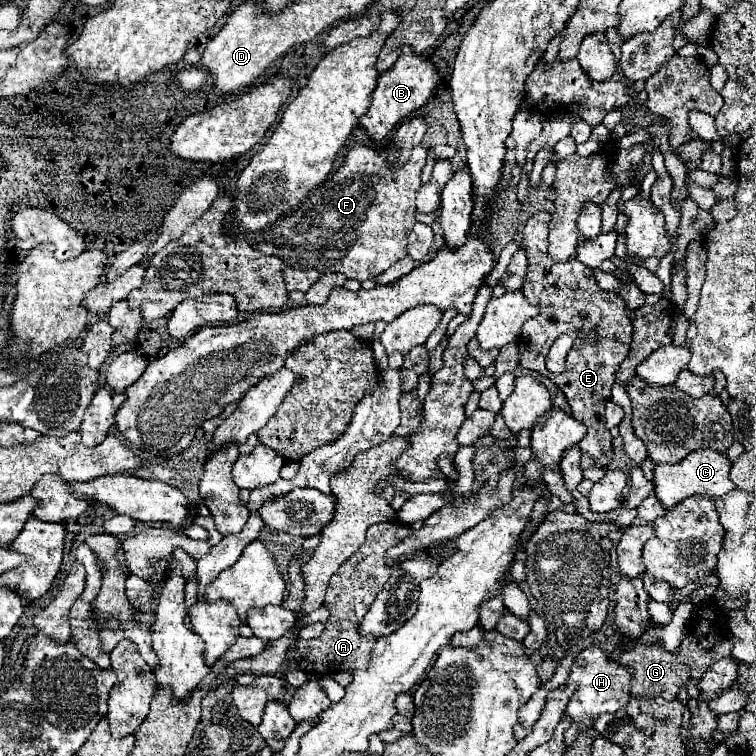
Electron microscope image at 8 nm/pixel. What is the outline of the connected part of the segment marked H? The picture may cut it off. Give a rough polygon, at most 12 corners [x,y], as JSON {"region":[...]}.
{"region":[[590,646],[574,658],[578,688],[564,716],[578,730],[630,698],[630,668]]}

